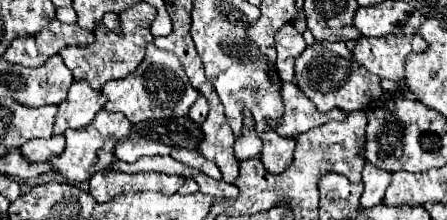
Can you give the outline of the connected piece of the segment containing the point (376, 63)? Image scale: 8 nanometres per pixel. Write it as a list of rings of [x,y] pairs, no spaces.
[[[388,34],[380,38],[366,38],[362,36],[356,40],[354,46],[354,58],[358,64],[362,64],[368,72],[390,78],[394,82],[400,82],[404,78],[404,66],[408,52],[424,52],[426,42],[418,34],[406,36],[406,34]]]

